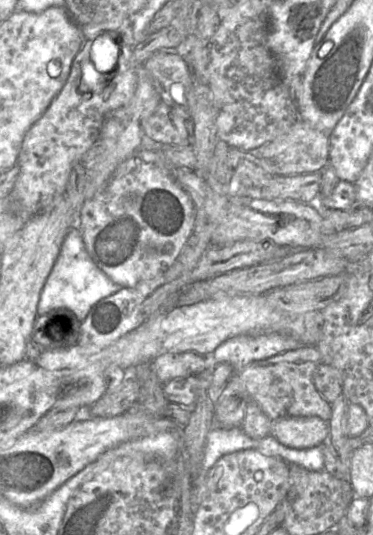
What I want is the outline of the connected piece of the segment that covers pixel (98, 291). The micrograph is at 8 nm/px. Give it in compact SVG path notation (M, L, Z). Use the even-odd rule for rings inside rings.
M74 225L66 234L56 261L42 288L37 304L37 316L52 309L66 308L72 311L82 322L97 301L121 288L93 263L85 249L80 229Z

